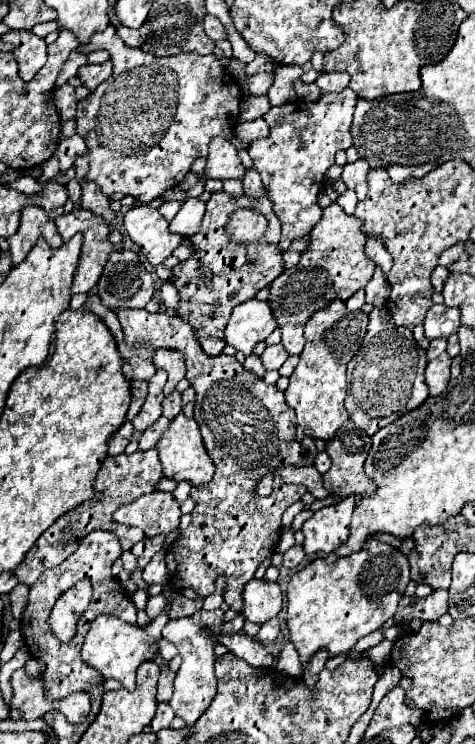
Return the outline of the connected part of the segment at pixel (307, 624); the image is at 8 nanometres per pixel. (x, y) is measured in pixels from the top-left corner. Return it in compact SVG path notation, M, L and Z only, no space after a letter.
M368 538L360 552L338 558L336 564L312 560L288 584L288 630L300 662L304 664L320 648L326 648L330 656L348 654L360 638L380 630L394 616L408 582L408 558L376 538Z

